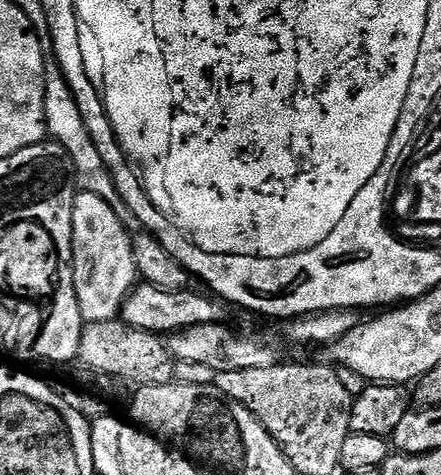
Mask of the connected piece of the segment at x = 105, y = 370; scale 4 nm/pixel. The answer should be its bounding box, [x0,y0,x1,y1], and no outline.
[78,319,177,387]

